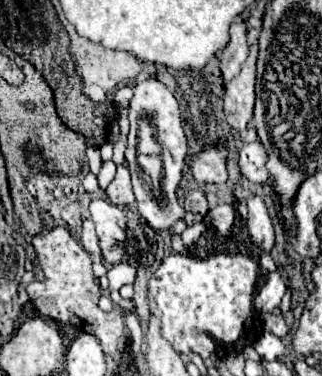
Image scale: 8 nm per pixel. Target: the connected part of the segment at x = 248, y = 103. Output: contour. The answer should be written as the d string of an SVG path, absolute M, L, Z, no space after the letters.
M248 31L250 55L242 71L232 81L224 83L224 115L234 131L246 131L254 115L254 83L256 83L256 57L258 57L258 31Z

